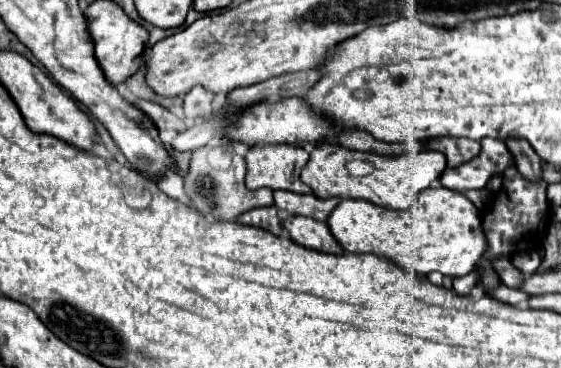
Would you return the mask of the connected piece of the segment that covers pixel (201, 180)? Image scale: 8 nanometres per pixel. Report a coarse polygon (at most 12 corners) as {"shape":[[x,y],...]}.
{"shape":[[231,145],[193,151],[185,191],[213,221],[273,205]]}

